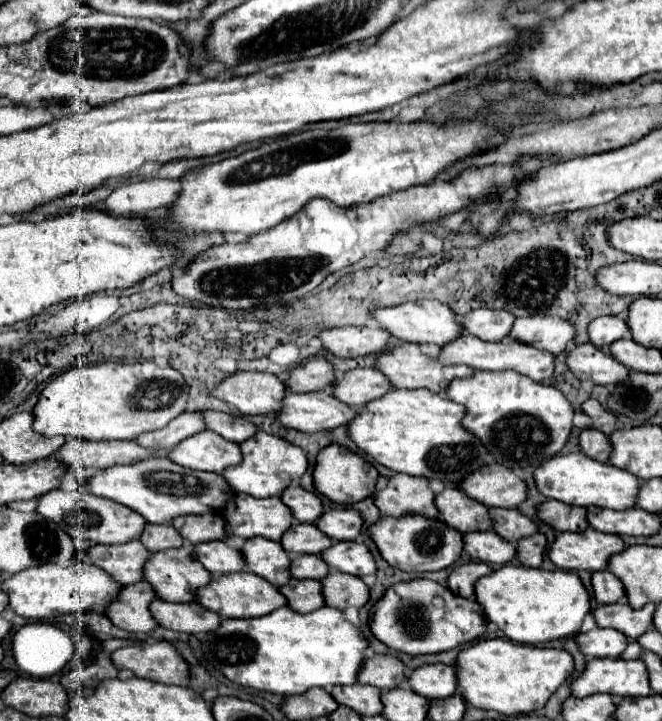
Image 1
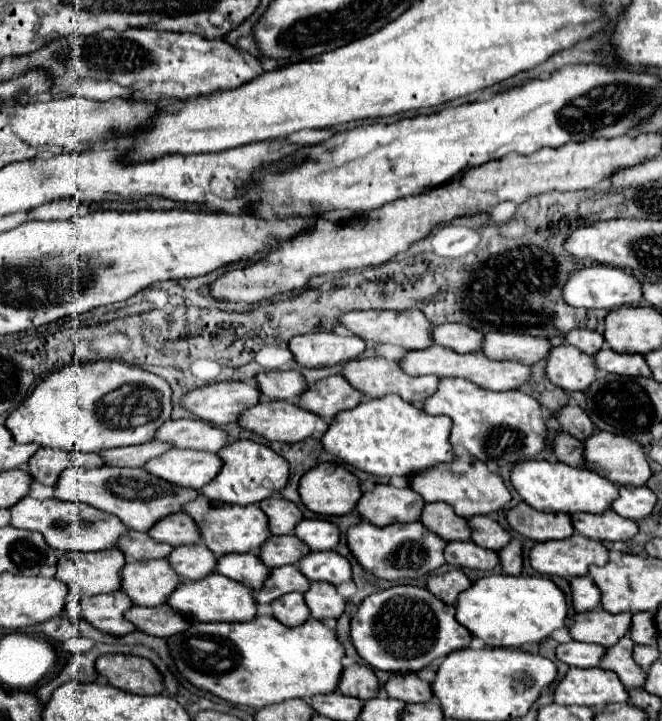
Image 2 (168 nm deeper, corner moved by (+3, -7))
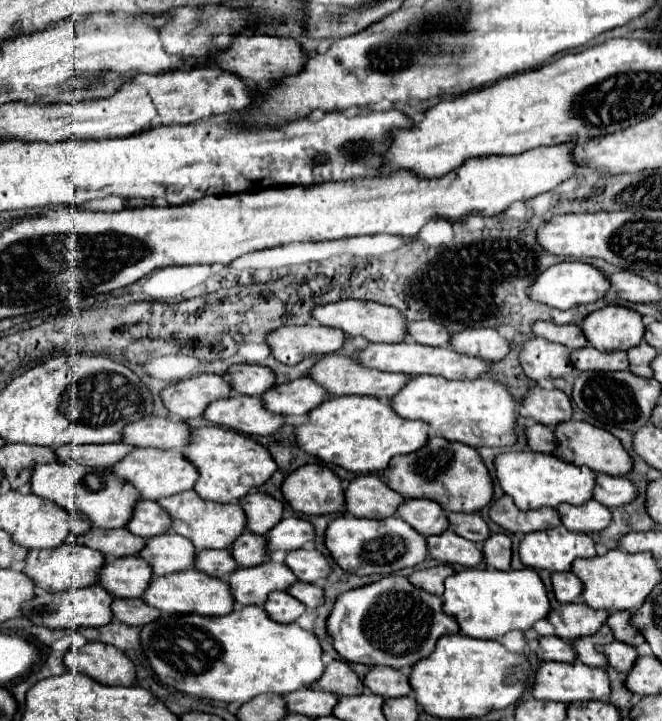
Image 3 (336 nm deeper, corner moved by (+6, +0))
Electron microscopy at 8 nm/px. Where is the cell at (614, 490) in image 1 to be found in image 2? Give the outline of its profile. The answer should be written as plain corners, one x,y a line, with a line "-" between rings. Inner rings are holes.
527,460
523,464
517,464
511,472
511,484
521,494
521,498
535,510
541,512
607,512
611,504
615,502
615,496
619,496
617,486
599,476
591,470
573,468
563,462
547,462
547,460

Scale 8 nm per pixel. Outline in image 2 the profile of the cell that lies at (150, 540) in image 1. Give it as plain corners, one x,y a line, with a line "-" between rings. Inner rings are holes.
129,530
127,536
123,536
117,544
119,550
125,552
129,560
151,560
151,558
167,558
171,554
171,546
163,542
151,540
147,532
135,532

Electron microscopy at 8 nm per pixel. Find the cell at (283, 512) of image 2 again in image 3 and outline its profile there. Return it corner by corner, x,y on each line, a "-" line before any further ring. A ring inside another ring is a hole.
250,491
246,497
242,497
240,507
246,513
246,529
256,535
266,535
268,529
272,529
282,519
284,511
280,501
260,491

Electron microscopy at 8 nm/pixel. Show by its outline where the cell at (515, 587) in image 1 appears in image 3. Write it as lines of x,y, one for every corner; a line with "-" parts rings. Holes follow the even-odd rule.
466,569
446,579
446,591
442,595
444,613
458,621
460,633
474,639
494,639
508,631
526,631
534,627
538,619
550,613
550,601
546,589
532,569
520,571
488,571
488,569

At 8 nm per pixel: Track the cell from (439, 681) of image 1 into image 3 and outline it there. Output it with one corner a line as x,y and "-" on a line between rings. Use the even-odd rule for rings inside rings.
374,667
366,673
366,677
362,679
364,687
370,689
370,693
374,695
380,695
384,699
388,697
402,697
402,695
408,695
412,689
410,689
410,683
408,683
408,677
398,671
398,669
392,669
392,667

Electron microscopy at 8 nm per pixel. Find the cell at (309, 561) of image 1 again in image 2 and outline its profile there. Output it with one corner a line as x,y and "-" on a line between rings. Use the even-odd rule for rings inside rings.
279,566
271,570
269,580
265,582
263,590
257,592
255,598
259,604
267,604
289,592
307,592
309,584
311,582
299,572
297,566

